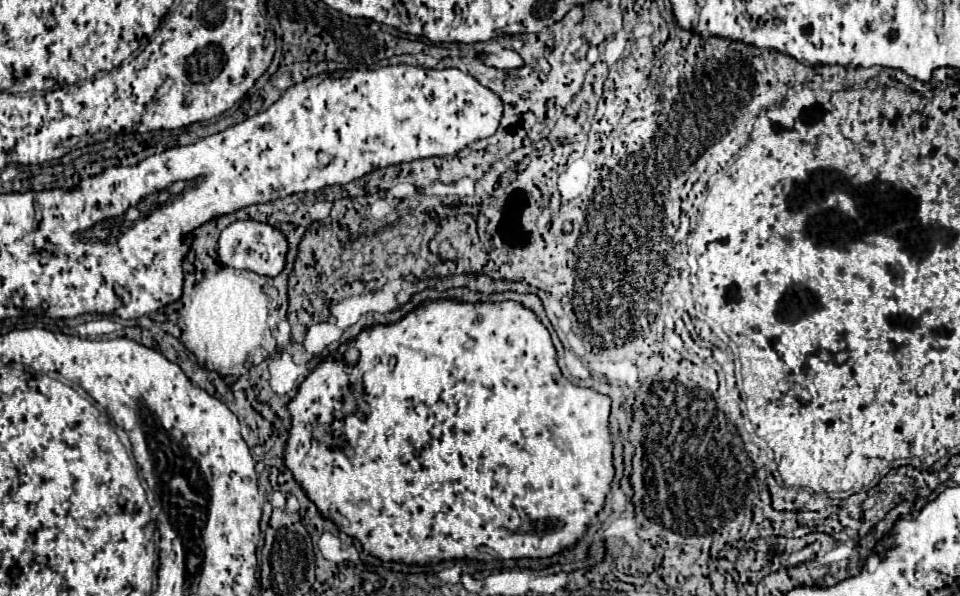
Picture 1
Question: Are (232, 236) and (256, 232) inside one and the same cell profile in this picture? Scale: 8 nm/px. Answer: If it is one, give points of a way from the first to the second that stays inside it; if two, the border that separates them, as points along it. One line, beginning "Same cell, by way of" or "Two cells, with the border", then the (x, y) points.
Same cell, by way of (243, 234)

